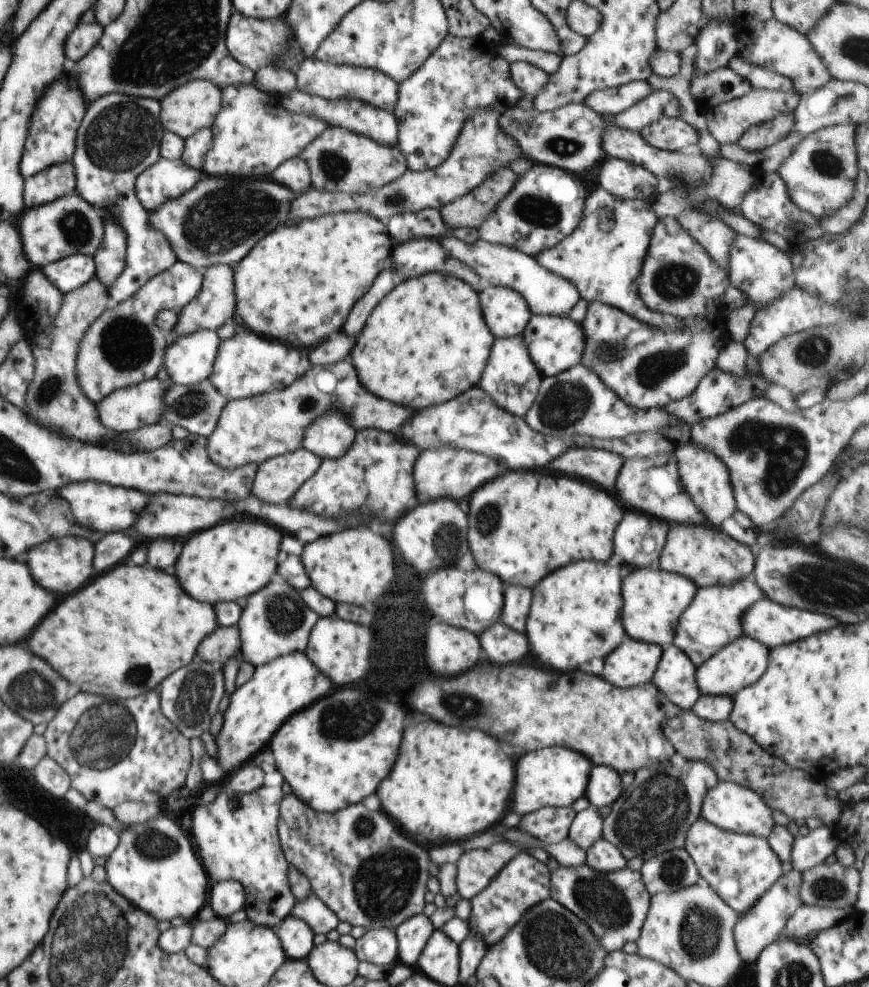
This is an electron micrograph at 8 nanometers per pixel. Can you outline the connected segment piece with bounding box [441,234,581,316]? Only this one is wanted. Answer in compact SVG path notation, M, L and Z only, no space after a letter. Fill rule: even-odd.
M456 234L444 236L441 244L453 258L468 264L478 277L486 278L491 285L512 288L520 292L532 315L567 316L581 300L578 288L570 280L543 268L532 256L527 256L516 248L504 244L491 244L481 239L468 244L461 242Z

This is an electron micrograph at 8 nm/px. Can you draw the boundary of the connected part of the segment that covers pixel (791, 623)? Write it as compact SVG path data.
M767 597L752 604L742 616L743 635L762 642L768 649L788 644L788 642L796 642L796 640L802 640L802 638L808 638L808 636L824 632L824 630L828 630L832 626L836 626L834 618L828 618L828 616L822 616L822 614L814 614L814 612L806 612L806 610L796 610L796 608L790 608L790 606L786 608L786 606L782 606L782 604L778 604L778 602L774 602L774 600L770 600Z

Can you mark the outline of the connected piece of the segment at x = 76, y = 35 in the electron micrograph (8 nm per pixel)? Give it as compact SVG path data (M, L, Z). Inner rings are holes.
M94 22L94 24L79 24L79 26L70 32L64 44L64 58L68 64L74 64L82 60L102 37L103 27Z

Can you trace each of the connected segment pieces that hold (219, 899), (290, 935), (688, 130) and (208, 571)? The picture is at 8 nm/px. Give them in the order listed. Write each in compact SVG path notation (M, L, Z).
M236 880L212 883L209 906L217 917L227 920L245 906L244 888Z
M286 916L276 928L284 953L289 959L306 959L308 954L315 948L314 932L304 920Z
M660 118L640 130L640 136L658 150L678 152L698 142L698 130L680 118Z
M233 518L210 530L194 534L184 548L179 547L176 576L182 588L199 602L216 605L240 600L267 586L278 572L278 554L283 533L255 519Z

